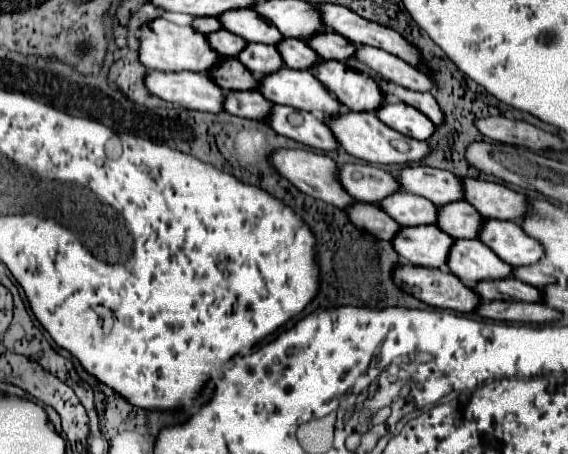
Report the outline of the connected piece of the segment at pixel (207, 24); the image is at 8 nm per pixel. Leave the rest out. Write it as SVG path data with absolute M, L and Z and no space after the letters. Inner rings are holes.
M201 17L201 19L195 19L193 29L199 31L199 33L203 33L203 35L209 35L209 33L215 33L217 29L223 29L223 25L215 17Z

